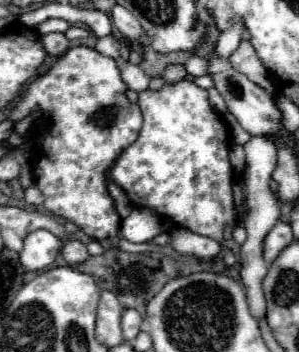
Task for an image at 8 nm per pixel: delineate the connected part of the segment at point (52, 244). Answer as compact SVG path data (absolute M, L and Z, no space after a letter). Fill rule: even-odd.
M45 229L33 231L31 235L25 237L23 249L19 253L23 269L25 271L47 269L55 261L57 253L59 253L59 247L61 247L61 241L53 233L45 231Z

